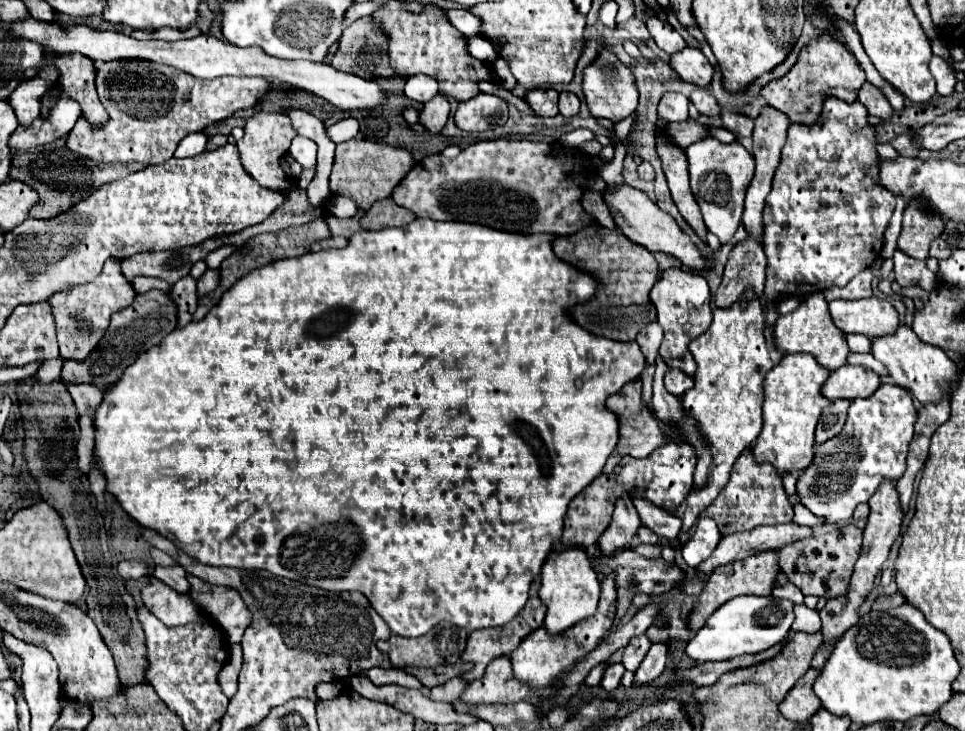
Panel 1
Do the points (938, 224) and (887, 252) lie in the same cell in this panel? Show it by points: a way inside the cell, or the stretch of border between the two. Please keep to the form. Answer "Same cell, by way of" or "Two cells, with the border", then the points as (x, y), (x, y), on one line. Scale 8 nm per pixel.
Two cells, with the border (897, 250), (897, 239), (899, 239), (899, 235), (901, 234), (901, 229), (903, 227), (903, 213), (906, 209), (906, 206)

